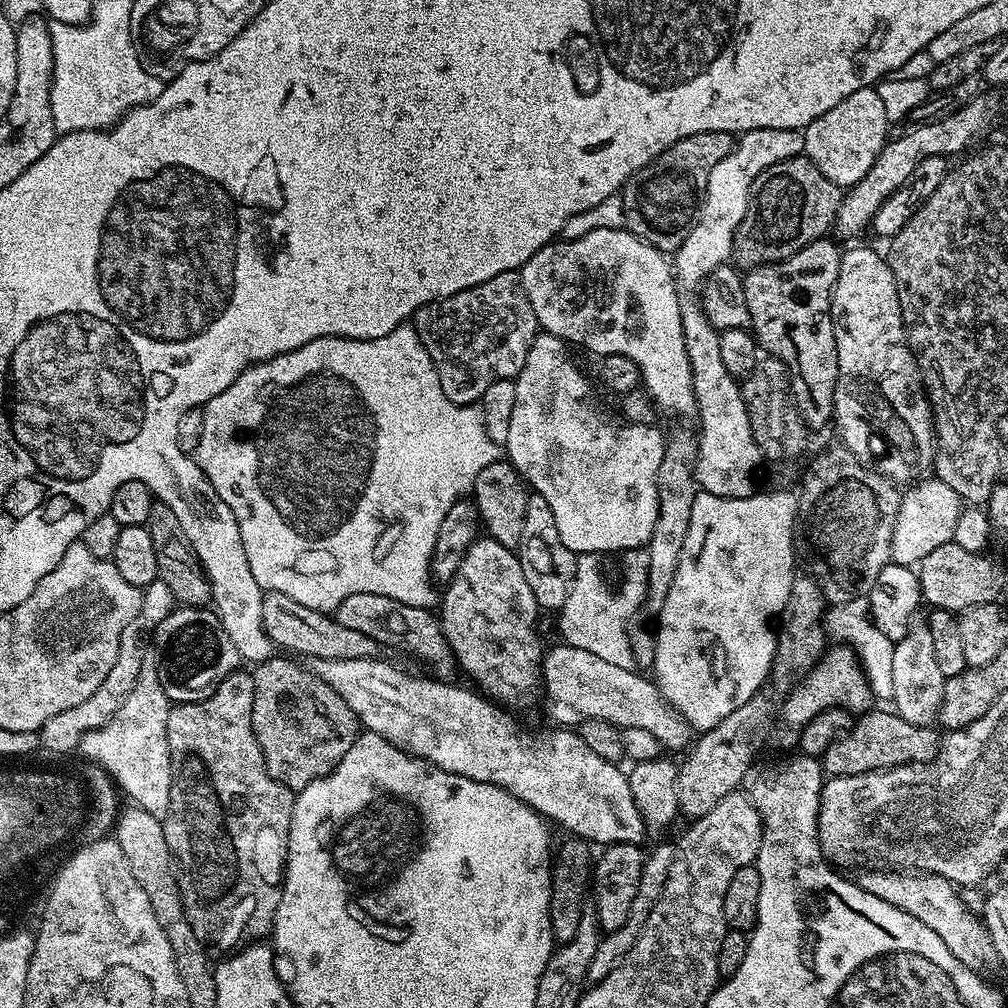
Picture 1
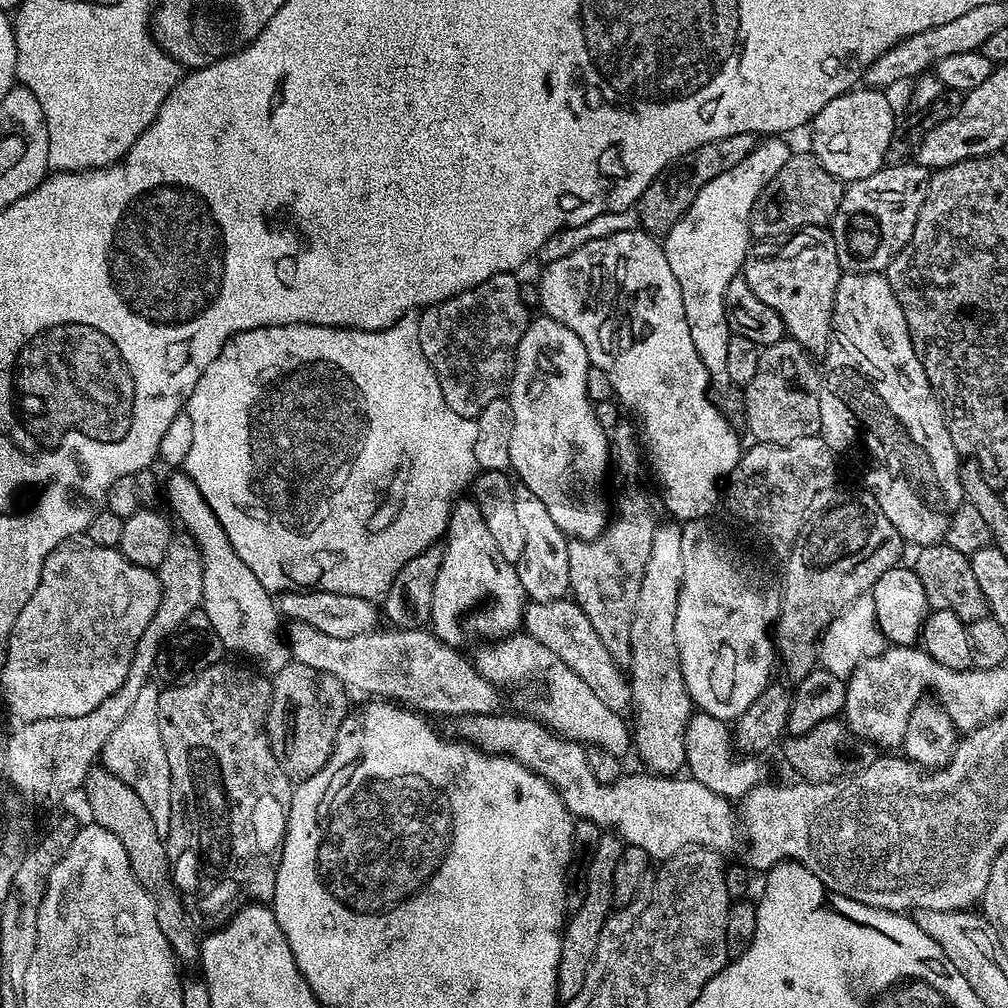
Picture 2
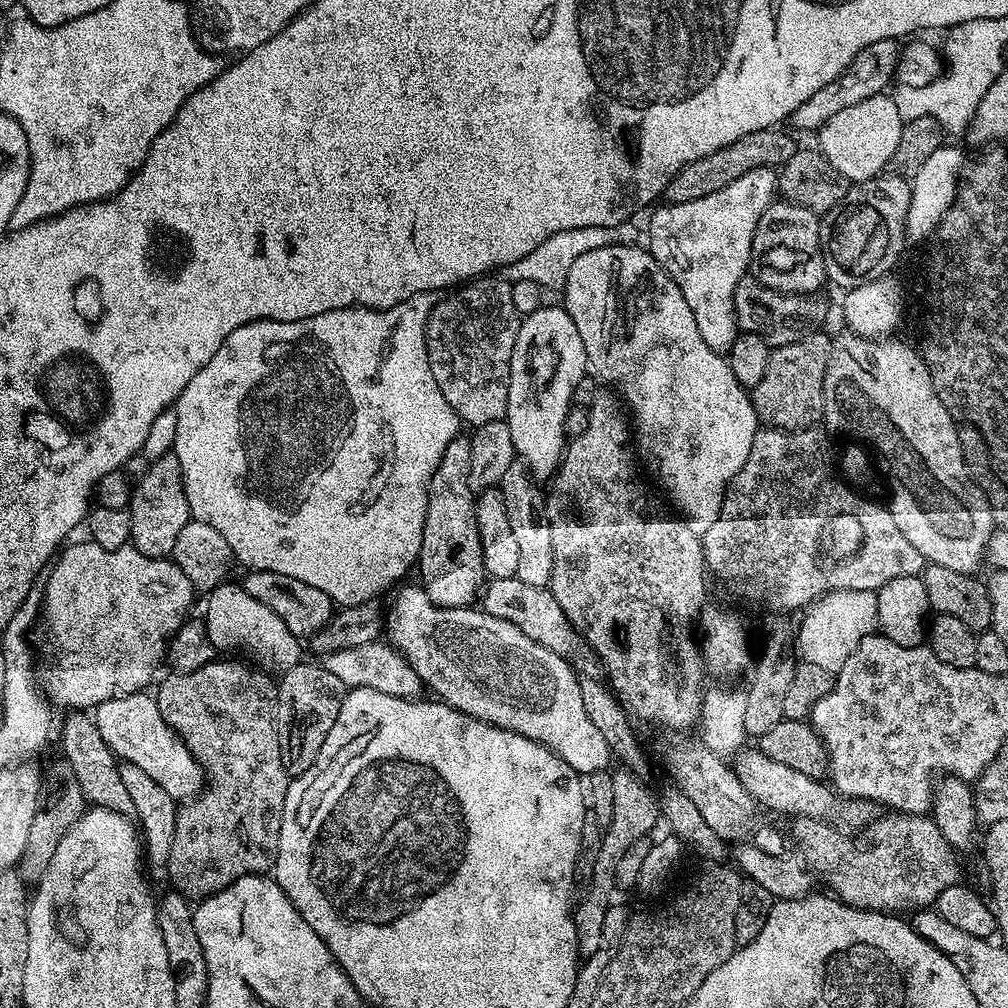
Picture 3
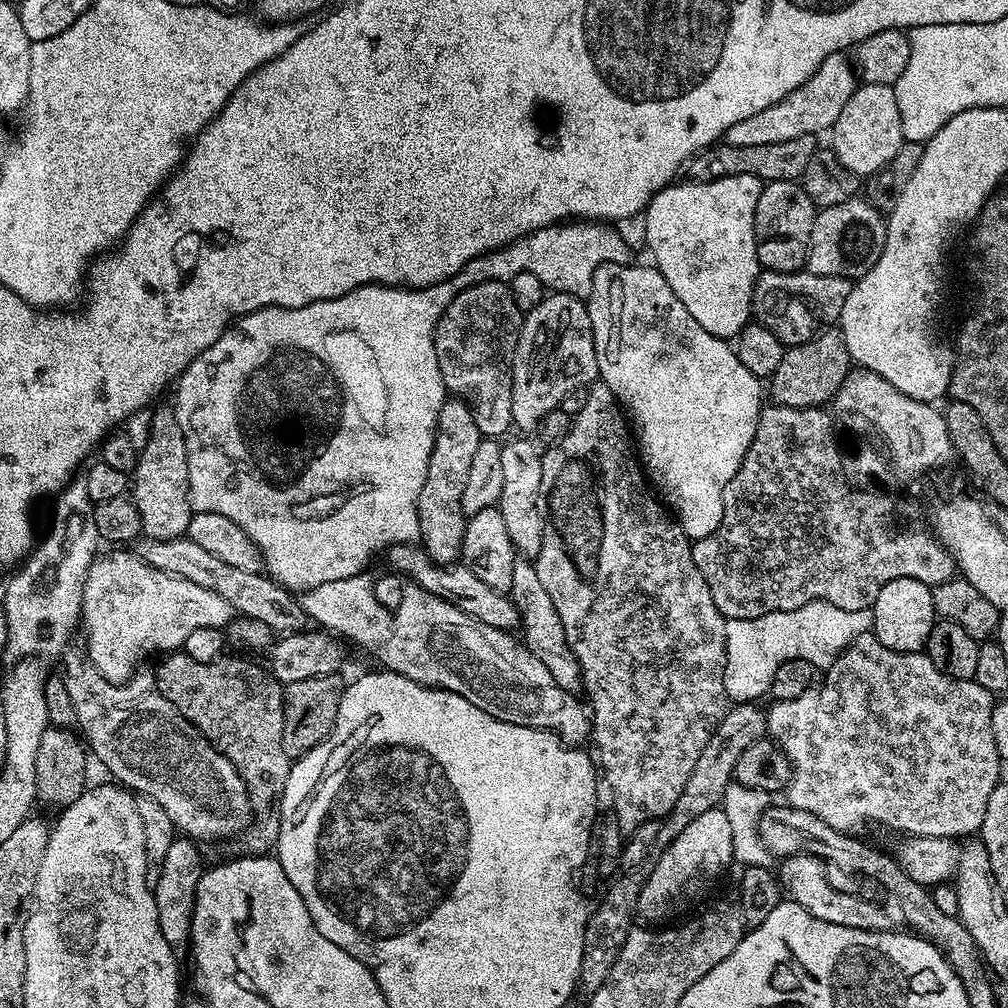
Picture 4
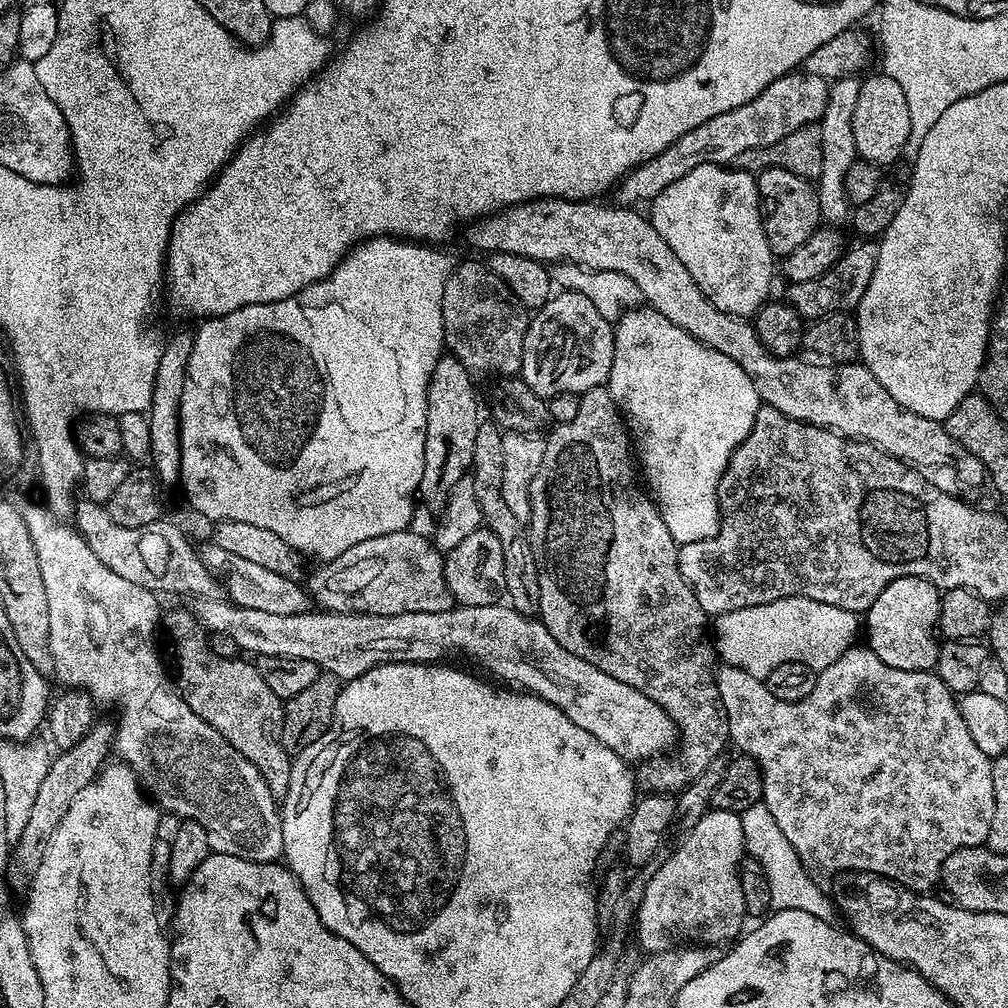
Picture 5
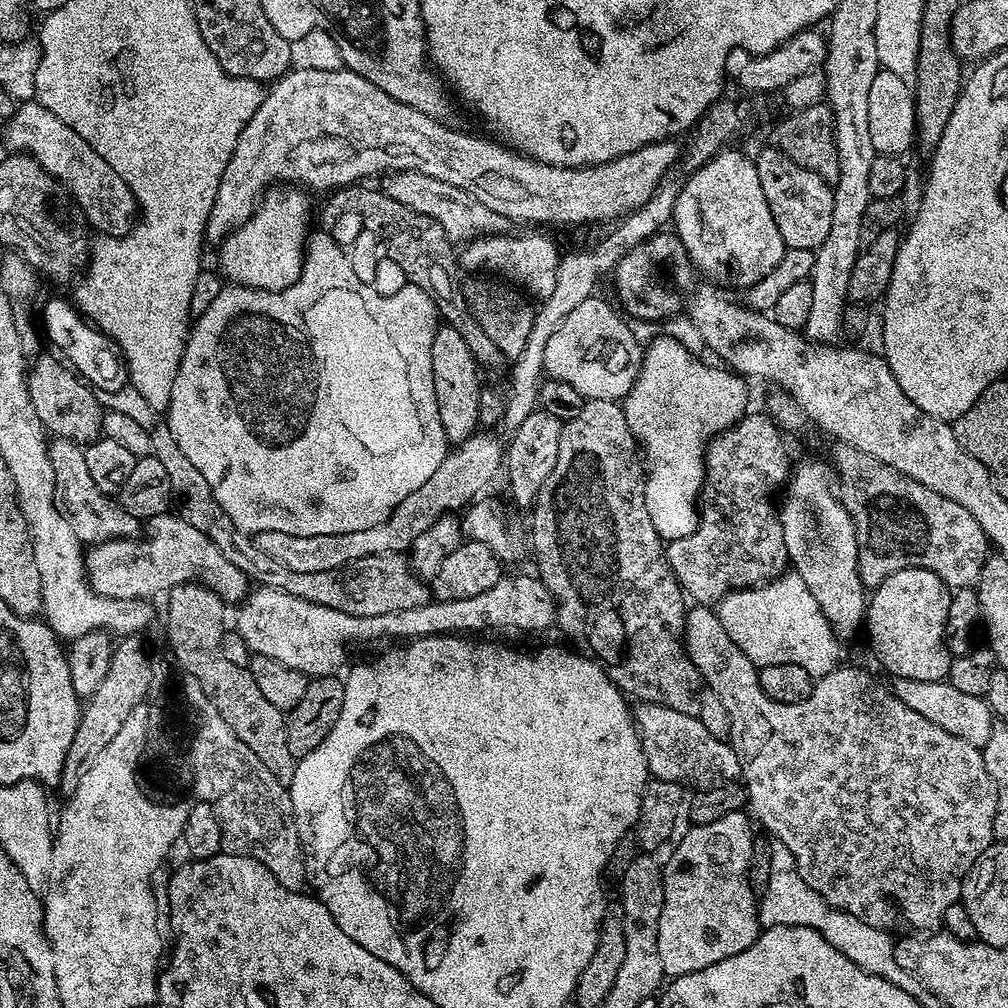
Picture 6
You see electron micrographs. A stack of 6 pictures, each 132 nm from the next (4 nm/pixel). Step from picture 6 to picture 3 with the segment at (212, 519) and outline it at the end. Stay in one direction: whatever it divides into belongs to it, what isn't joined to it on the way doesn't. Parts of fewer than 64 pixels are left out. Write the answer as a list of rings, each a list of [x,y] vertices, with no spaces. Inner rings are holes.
[[[515,575],[510,578],[489,579],[482,589],[482,608],[494,618],[502,618],[518,626],[522,634],[534,638],[538,646],[546,646],[546,650],[567,660],[573,669],[581,670],[580,668],[588,668],[594,664],[594,653],[587,640],[572,625],[570,618],[566,618],[566,610],[558,606],[558,598],[554,598],[551,587],[530,586]]]

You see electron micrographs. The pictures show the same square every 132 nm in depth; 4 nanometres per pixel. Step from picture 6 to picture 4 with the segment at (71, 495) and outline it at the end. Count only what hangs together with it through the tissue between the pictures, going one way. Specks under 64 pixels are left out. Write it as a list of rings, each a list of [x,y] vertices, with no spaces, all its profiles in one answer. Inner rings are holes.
[[[144,538],[135,545],[134,552],[142,562],[154,566],[154,570],[162,570],[166,574],[186,578],[186,582],[194,582],[194,586],[214,590],[218,598],[226,598],[233,613],[262,622],[272,629],[273,633],[291,634],[305,627],[306,617],[300,608],[299,599],[278,581],[267,574],[243,572],[235,566],[227,565],[216,554],[208,552],[205,547],[198,546],[198,543],[190,539],[149,540]]]

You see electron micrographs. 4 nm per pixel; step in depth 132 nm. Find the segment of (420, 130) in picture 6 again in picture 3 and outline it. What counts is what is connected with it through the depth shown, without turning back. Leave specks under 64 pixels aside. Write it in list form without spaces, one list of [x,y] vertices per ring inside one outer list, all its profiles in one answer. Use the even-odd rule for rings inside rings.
[[[896,40],[870,42],[870,46],[866,46],[866,50],[857,54],[847,72],[834,78],[834,82],[822,86],[822,90],[815,92],[812,97],[806,98],[806,102],[802,102],[802,106],[798,106],[798,110],[794,110],[794,114],[790,117],[791,123],[796,123],[800,128],[819,130],[826,122],[830,122],[830,118],[834,118],[834,114],[838,114],[838,110],[846,110],[846,106],[855,106],[856,103],[862,102],[862,98],[881,95],[887,89],[884,87],[888,83],[890,85],[893,83],[900,49],[901,45]]]

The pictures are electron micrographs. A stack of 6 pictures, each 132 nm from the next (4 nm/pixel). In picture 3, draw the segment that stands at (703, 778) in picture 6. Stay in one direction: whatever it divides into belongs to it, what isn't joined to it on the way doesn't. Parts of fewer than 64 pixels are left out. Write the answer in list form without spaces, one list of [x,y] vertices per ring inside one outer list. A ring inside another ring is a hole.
[[[91,542],[71,544],[55,557],[48,581],[46,576],[42,584],[42,628],[44,624],[57,648],[56,660],[42,668],[38,679],[44,695],[57,709],[95,710],[110,698],[129,696],[153,683],[152,675],[165,659],[168,641],[189,615],[194,589],[190,578],[171,559],[151,560],[131,546],[102,550]]]

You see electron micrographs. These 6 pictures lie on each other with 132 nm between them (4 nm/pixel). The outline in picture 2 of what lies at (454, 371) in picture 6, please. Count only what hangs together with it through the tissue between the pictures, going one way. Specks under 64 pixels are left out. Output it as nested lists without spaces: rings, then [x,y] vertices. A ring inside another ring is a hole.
[[[460,498],[452,505],[452,513],[448,515],[448,528],[442,537],[442,547],[444,549],[442,566],[438,566],[438,579],[434,581],[431,632],[443,644],[449,644],[457,650],[463,649],[464,640],[479,641],[483,638],[491,642],[519,633],[524,623],[526,607],[524,587],[516,573],[516,565],[502,558],[502,553],[499,552],[498,545],[486,526],[486,518],[482,518],[482,510],[478,510],[475,500]]]

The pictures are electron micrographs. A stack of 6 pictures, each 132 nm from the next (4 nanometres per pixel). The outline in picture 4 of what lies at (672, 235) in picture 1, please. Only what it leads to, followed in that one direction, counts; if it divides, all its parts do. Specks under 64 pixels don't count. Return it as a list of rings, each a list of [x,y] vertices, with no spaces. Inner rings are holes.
[[[803,136],[802,138],[790,138],[790,142],[774,142],[770,146],[734,146],[727,142],[717,142],[710,148],[693,156],[687,165],[691,179],[696,182],[705,180],[717,180],[727,176],[738,174],[750,174],[756,176],[762,182],[769,180],[794,180],[799,181],[803,177],[806,166],[811,160],[817,159],[816,136]]]

